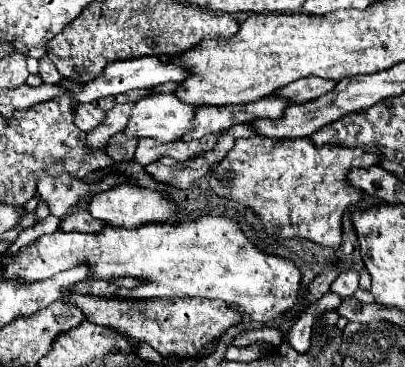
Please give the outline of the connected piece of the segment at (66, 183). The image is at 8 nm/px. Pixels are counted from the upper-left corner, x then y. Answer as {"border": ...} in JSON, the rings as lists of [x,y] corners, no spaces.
{"border":[[[117,173],[107,175],[101,183],[97,185],[87,185],[79,181],[77,177],[45,177],[43,181],[37,183],[37,193],[35,197],[39,201],[45,201],[49,207],[49,213],[63,219],[67,215],[67,209],[77,203],[79,197],[83,195],[95,195],[101,189],[111,189],[115,185],[125,183],[125,179]]]}

